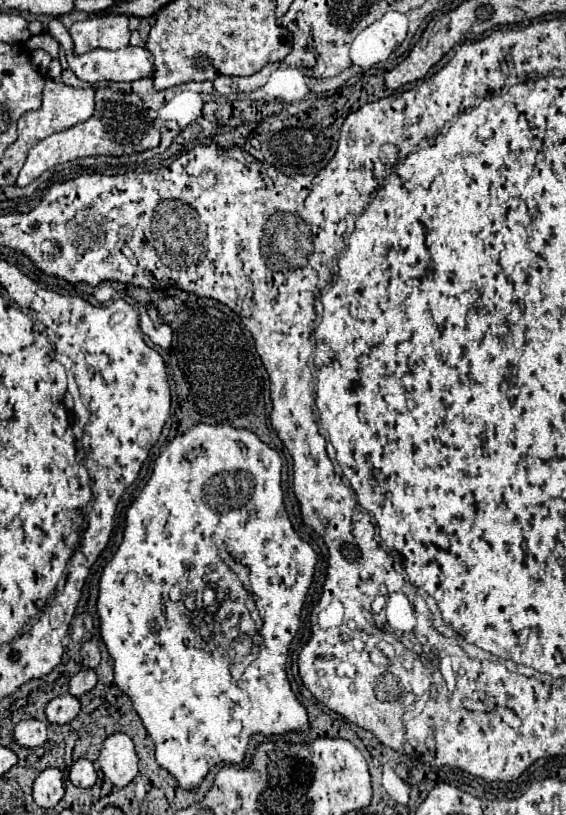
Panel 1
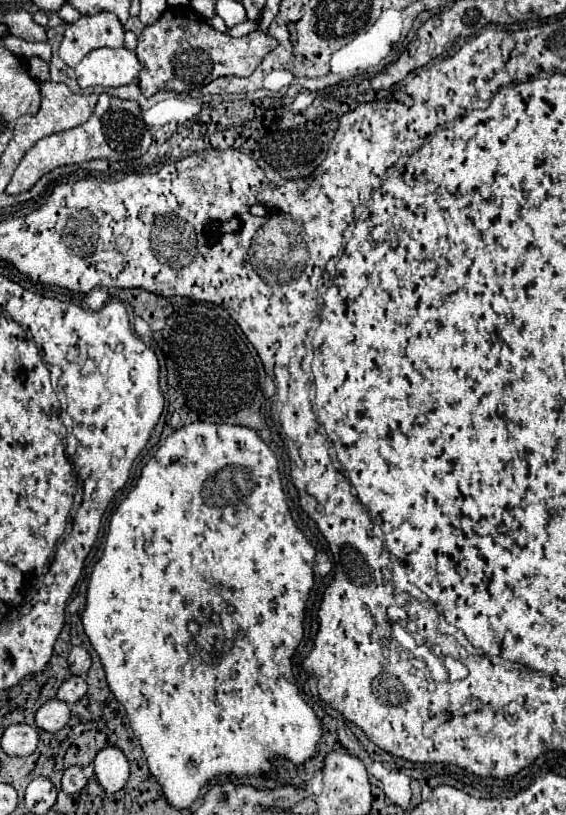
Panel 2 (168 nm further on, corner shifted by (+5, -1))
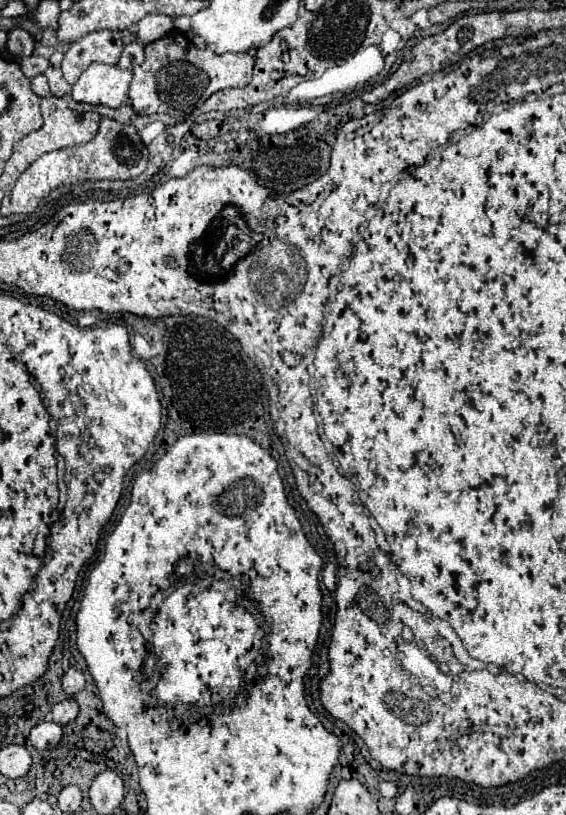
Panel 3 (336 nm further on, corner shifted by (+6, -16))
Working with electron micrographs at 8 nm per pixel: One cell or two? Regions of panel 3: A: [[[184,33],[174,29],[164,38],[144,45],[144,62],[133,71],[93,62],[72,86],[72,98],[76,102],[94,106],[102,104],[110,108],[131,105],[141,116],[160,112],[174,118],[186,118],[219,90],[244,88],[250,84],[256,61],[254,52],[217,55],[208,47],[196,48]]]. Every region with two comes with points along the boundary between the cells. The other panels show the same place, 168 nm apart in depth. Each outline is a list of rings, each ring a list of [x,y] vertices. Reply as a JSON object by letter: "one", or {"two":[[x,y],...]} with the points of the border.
{"A":{"two":[[133,71],[128,89],[128,97],[131,104]]}}

